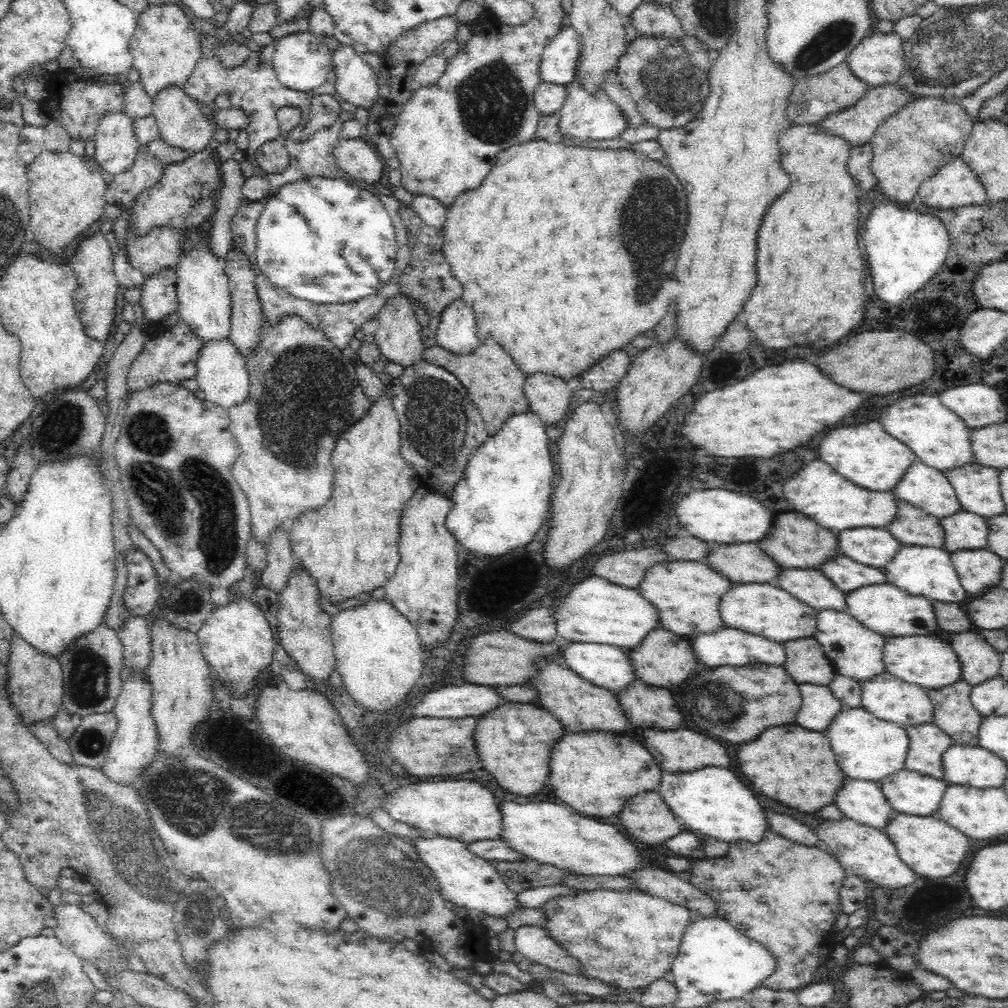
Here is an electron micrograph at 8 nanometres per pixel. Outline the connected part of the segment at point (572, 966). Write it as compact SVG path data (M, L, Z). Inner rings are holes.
M533 925L518 927L514 944L516 944L517 956L523 963L544 965L566 974L578 975L577 962L552 942L540 927Z

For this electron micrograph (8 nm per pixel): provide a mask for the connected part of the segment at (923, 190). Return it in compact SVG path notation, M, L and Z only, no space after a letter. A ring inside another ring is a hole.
M961 156L942 166L920 185L917 203L942 210L987 202L979 176Z

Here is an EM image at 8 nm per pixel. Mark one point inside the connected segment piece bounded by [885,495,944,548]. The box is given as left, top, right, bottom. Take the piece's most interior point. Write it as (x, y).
(911, 526)

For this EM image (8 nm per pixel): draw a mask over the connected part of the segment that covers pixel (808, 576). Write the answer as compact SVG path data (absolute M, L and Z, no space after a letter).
M782 570L776 578L776 586L817 611L820 608L846 611L845 593L834 587L820 570Z

